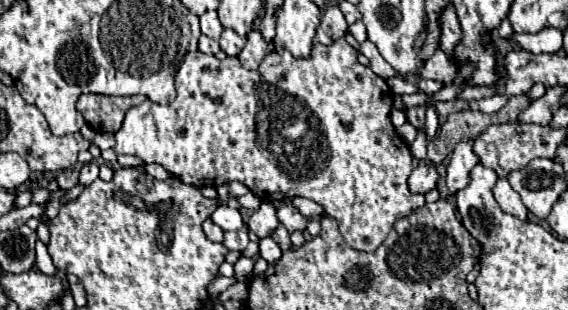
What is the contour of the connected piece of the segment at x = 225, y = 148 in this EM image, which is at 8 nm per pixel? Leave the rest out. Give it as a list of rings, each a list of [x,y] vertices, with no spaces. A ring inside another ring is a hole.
[[[344,37],[332,41],[330,45],[320,45],[316,43],[314,49],[312,49],[312,57],[310,59],[294,59],[288,51],[272,51],[268,53],[260,67],[256,71],[248,71],[240,65],[238,57],[226,57],[226,59],[216,59],[214,55],[204,55],[200,51],[192,51],[184,57],[178,73],[176,73],[176,99],[162,107],[162,105],[156,105],[154,101],[146,99],[144,103],[128,109],[126,117],[124,117],[124,123],[120,127],[120,131],[116,133],[116,147],[114,151],[120,155],[136,155],[140,157],[144,163],[160,163],[172,177],[180,179],[182,183],[186,185],[194,185],[194,187],[206,187],[206,185],[212,185],[212,187],[218,187],[218,185],[224,185],[224,183],[230,183],[230,181],[240,181],[244,183],[256,197],[264,199],[264,201],[276,201],[276,199],[292,199],[292,197],[306,197],[306,199],[312,199],[316,203],[320,203],[324,207],[324,215],[328,217],[334,217],[340,225],[340,233],[344,237],[344,241],[356,249],[356,251],[376,251],[386,235],[390,233],[392,225],[402,219],[402,217],[408,217],[414,209],[422,207],[424,205],[424,195],[412,195],[408,185],[406,185],[406,179],[410,177],[412,169],[414,169],[414,161],[412,161],[412,153],[410,153],[410,147],[406,145],[404,139],[400,139],[396,127],[392,125],[390,121],[390,109],[392,109],[392,91],[388,87],[388,83],[378,77],[370,67],[364,67],[358,63],[356,59],[358,51],[348,45],[348,41]]]

